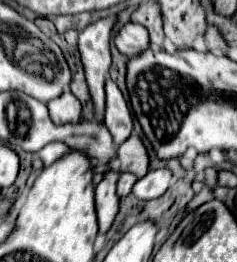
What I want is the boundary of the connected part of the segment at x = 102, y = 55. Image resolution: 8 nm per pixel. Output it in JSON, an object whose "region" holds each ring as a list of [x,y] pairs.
{"region":[[[114,17],[100,19],[78,33],[78,51],[84,65],[84,75],[96,109],[96,121],[104,121],[104,81],[110,69],[110,31]]]}

